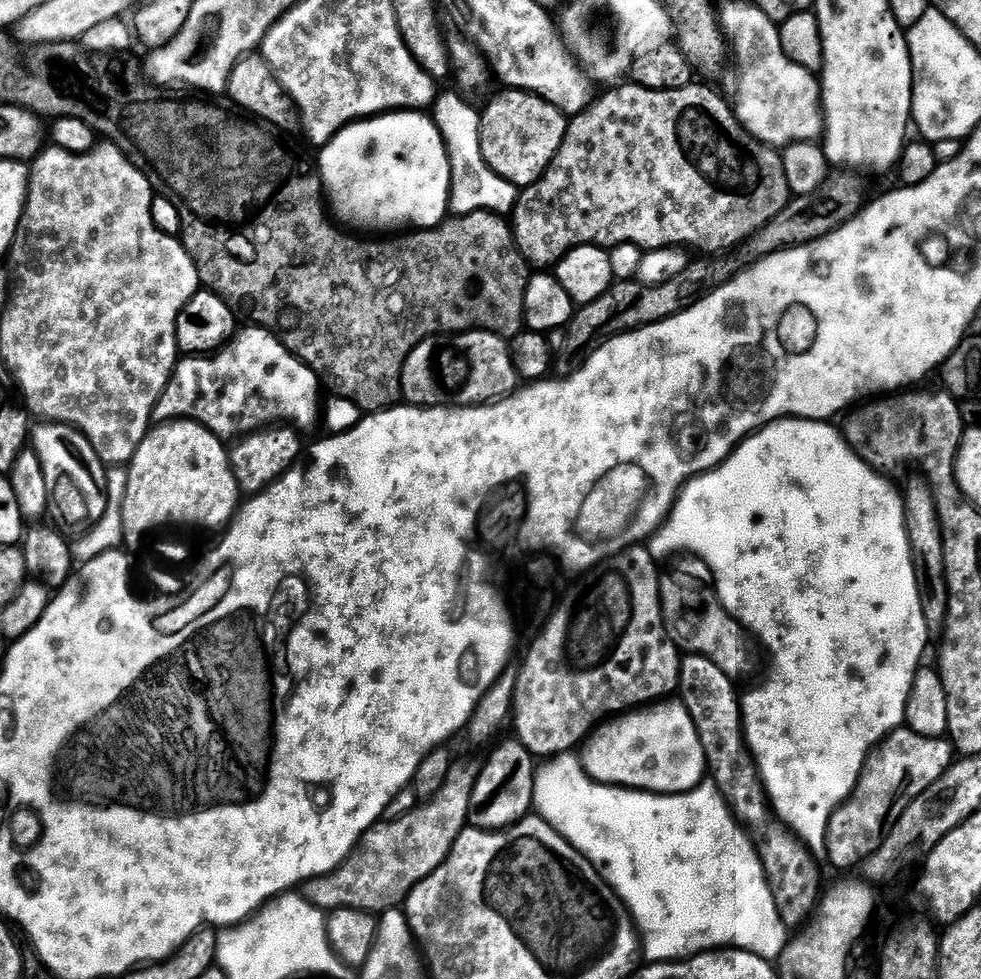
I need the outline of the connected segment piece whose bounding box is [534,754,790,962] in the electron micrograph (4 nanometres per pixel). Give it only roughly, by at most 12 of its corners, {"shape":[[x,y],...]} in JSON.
{"shape":[[545,759],[534,808],[632,913],[648,962],[790,941],[720,789]]}

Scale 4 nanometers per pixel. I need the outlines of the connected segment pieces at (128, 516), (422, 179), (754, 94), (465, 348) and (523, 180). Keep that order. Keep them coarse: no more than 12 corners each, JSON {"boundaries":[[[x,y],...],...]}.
{"boundaries":[[[153,427],[127,465],[124,539],[188,520],[223,529],[242,500],[225,441]],[[431,115],[358,120],[323,145],[330,212],[372,234],[449,215]],[[755,3],[718,19],[734,111],[777,150],[824,135],[822,84]],[[493,332],[423,340],[402,396],[417,408],[490,404],[516,391]],[[504,90],[480,112],[482,158],[528,188],[566,138],[569,117]]]}

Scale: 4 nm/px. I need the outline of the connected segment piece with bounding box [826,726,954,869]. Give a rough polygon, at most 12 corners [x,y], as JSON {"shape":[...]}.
{"shape":[[907,726],[869,752],[829,829],[872,828],[861,848],[829,839],[826,857],[857,869],[878,850],[906,798],[953,762],[947,739]]}

